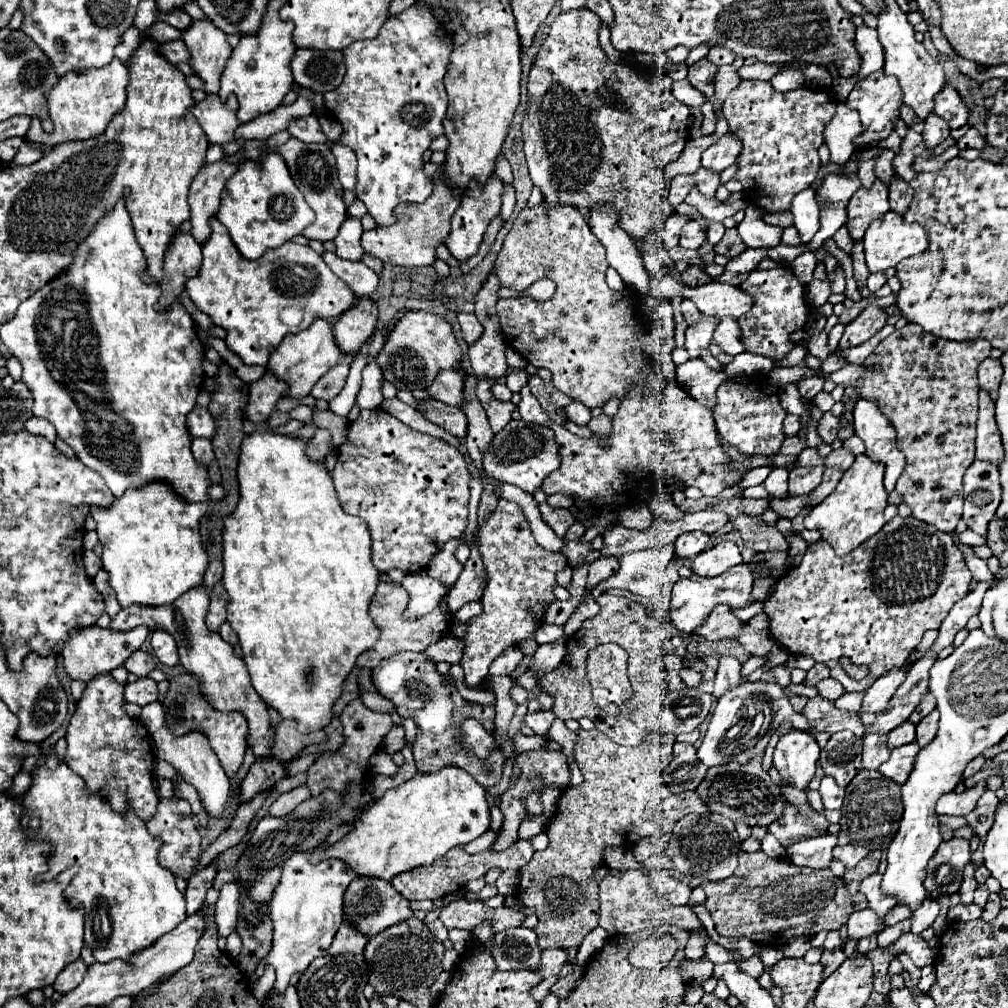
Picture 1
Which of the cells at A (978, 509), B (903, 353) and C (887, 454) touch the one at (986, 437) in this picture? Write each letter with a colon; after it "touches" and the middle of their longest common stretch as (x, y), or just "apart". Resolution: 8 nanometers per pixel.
A: touches (986, 461)
B: touches (976, 424)
C: apart

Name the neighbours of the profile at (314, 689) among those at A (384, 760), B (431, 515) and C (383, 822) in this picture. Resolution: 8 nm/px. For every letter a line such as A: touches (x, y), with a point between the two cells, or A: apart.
A: apart
B: touches (357, 517)
C: apart

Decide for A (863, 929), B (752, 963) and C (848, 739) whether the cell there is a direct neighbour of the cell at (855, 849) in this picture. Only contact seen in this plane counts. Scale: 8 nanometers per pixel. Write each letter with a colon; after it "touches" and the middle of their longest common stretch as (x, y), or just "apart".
A: apart
B: apart
C: touches (852, 777)

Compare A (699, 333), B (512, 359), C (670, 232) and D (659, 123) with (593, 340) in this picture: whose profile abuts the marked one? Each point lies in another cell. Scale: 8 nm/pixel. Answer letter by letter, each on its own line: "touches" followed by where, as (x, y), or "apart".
A: apart
B: touches (517, 352)
C: apart
D: touches (563, 205)

